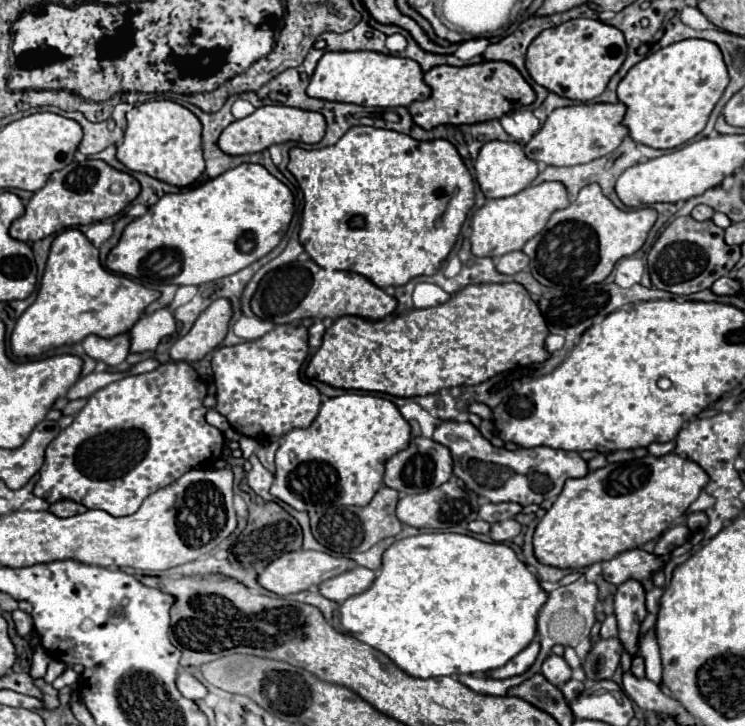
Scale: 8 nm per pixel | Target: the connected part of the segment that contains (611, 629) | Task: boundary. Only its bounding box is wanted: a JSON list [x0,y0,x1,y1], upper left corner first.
[601,616,617,638]

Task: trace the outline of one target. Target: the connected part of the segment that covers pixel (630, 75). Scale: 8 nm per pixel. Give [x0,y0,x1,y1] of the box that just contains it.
[617,40,729,150]

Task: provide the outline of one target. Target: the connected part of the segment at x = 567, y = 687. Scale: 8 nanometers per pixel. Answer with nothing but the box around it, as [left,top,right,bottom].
[561,680,581,702]

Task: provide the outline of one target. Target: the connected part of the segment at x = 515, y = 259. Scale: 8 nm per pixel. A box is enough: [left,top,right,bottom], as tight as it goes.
[495,252,529,274]

